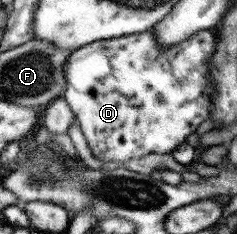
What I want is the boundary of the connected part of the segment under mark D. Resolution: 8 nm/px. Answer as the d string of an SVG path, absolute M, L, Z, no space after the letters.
M153 27L148 30L141 31L136 34L122 35L116 38L109 38L91 42L89 45L81 46L73 50L69 54L69 58L64 64L64 92L61 97L68 103L70 110L73 111L73 116L80 127L81 133L85 138L87 147L90 149L90 154L95 156L98 160L106 160L112 162L126 162L127 160L138 160L147 154L170 154L171 152L186 140L202 124L204 120L208 119L211 113L211 94L213 94L213 80L208 74L208 61L213 56L215 51L215 39L211 30L206 29L203 31L195 32L190 35L190 38L184 39L175 45L170 45L165 49L157 47L157 40L153 33Z

